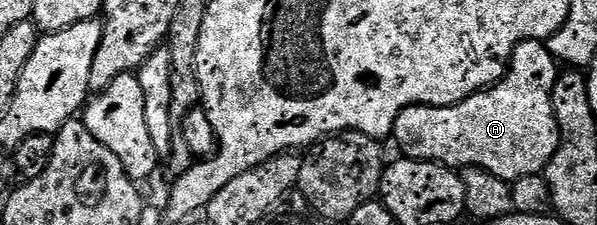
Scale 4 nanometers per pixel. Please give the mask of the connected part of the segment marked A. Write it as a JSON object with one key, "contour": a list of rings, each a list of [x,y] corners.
{"contour":[[[524,41],[521,45],[516,46],[512,52],[512,60],[510,68],[495,85],[491,86],[487,91],[481,91],[467,97],[466,100],[458,102],[456,105],[411,105],[401,111],[396,117],[396,128],[394,130],[394,142],[401,149],[405,158],[414,161],[434,161],[438,165],[446,165],[449,167],[475,167],[478,169],[488,169],[494,175],[498,175],[502,180],[509,183],[529,177],[535,173],[543,174],[548,168],[550,159],[554,155],[554,151],[560,145],[560,129],[556,126],[556,112],[552,106],[552,92],[554,91],[554,83],[558,76],[558,62],[553,57],[552,52],[543,41]]]}

